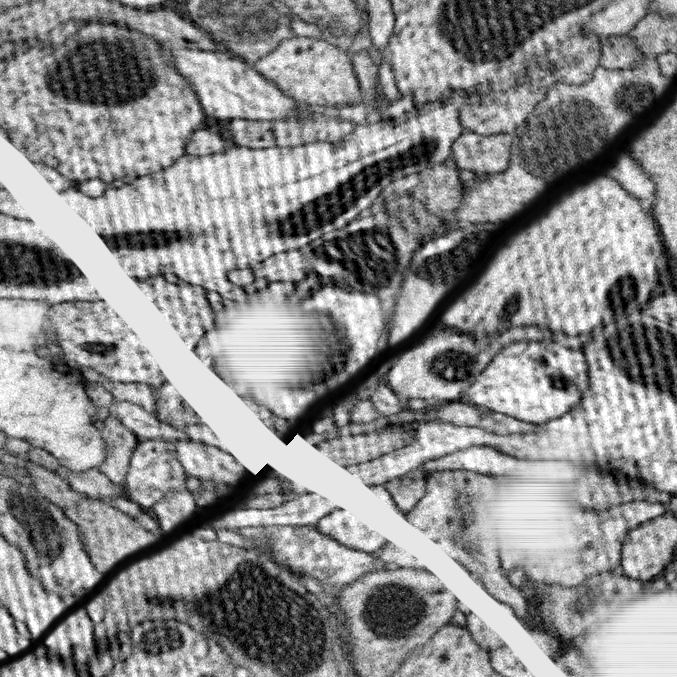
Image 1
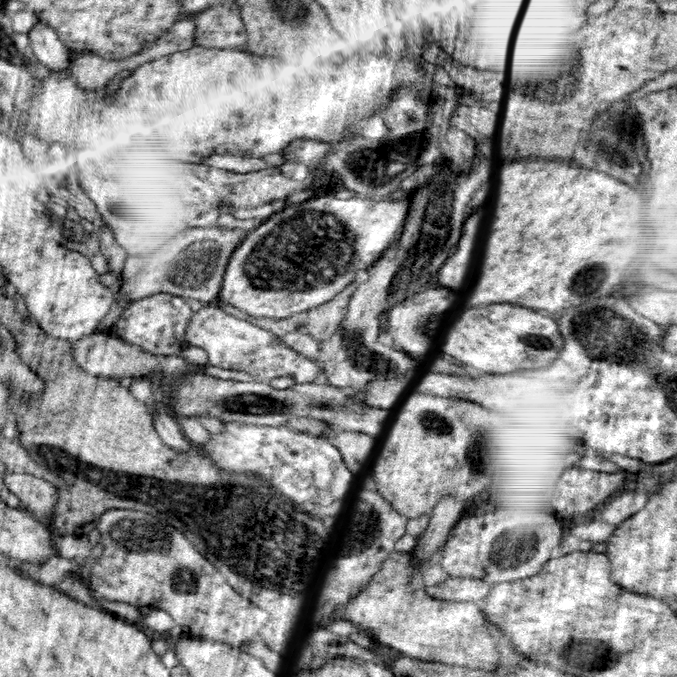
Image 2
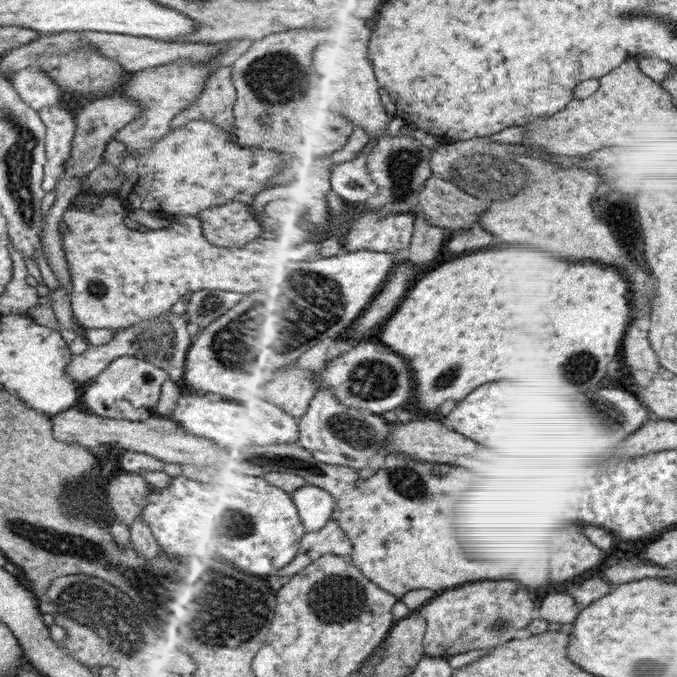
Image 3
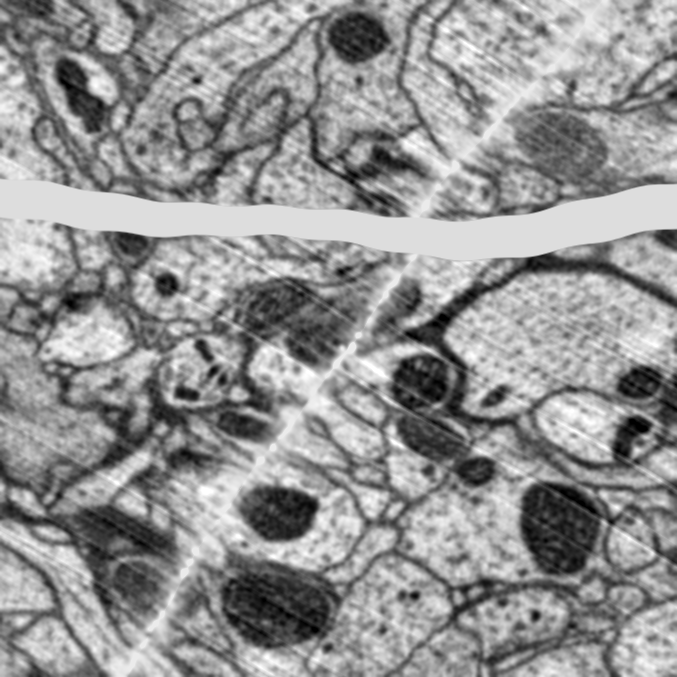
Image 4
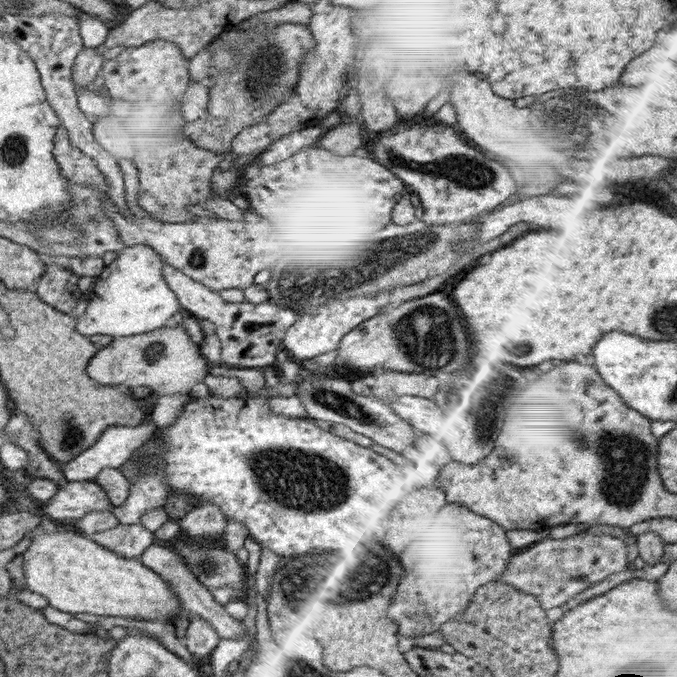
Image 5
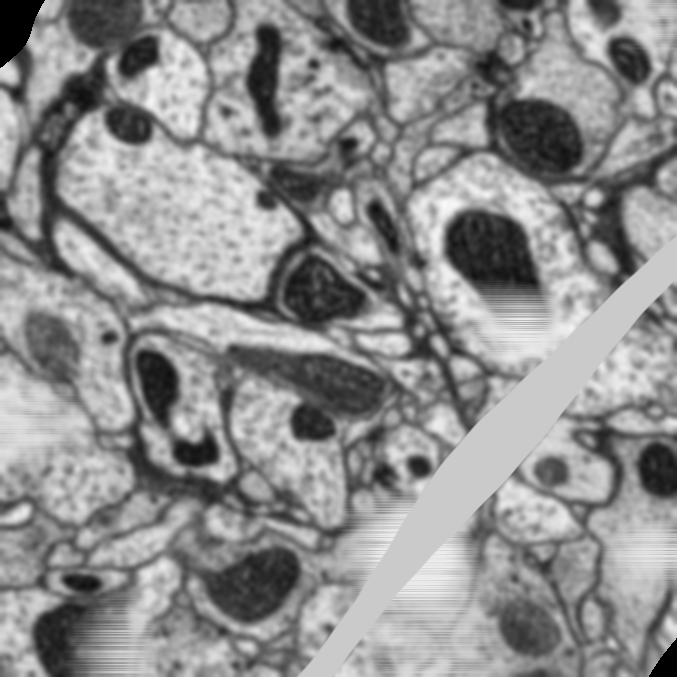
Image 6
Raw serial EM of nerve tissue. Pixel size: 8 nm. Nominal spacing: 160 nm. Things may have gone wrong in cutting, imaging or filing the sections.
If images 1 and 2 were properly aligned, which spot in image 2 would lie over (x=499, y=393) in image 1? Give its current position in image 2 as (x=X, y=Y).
(x=459, y=340)

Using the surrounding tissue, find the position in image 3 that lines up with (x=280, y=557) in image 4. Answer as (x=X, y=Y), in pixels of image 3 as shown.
(x=217, y=562)

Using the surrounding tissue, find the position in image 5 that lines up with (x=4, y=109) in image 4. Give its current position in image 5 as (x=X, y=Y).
(x=21, y=122)

